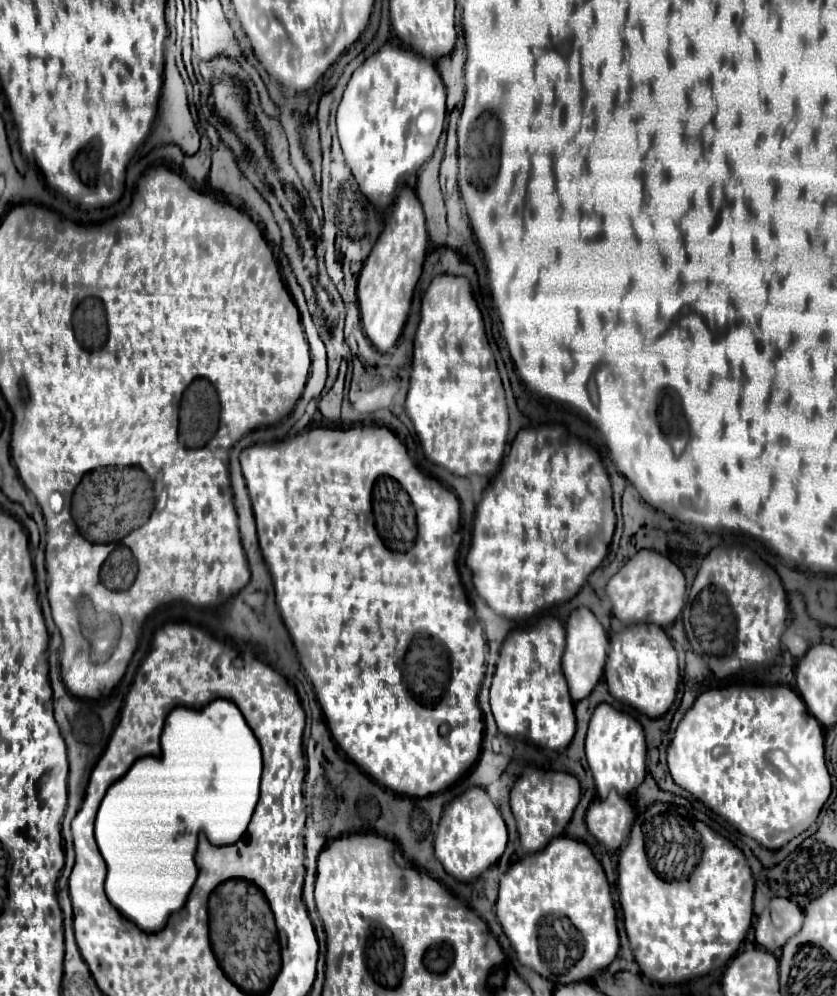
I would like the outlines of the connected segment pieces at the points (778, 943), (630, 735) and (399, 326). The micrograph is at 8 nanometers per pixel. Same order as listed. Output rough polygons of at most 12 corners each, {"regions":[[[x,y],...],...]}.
{"regions":[[[771,898],[755,924],[761,948],[777,952],[801,930],[803,912]],[[599,704],[585,750],[601,800],[645,780],[645,734]],[[405,186],[363,264],[363,330],[389,352],[421,276],[427,230]]]}

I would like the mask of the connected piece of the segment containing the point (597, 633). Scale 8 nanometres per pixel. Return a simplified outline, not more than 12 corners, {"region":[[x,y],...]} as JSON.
{"region":[[589,608],[567,620],[563,672],[575,702],[603,676],[607,632]]}

